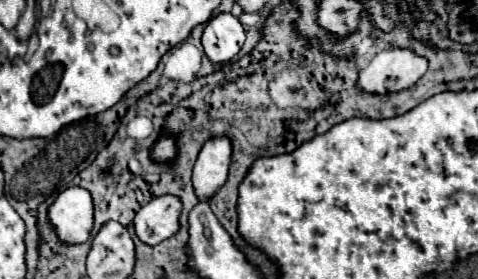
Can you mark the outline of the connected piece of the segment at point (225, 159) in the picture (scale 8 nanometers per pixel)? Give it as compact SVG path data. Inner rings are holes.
M228 138L208 140L193 168L193 188L198 189L198 192L212 192L221 188L227 180L230 154Z

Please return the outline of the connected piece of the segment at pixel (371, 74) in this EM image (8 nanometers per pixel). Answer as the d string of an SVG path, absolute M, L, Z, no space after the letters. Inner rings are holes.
M384 50L360 72L356 88L376 96L412 88L426 72L428 62L410 50Z

